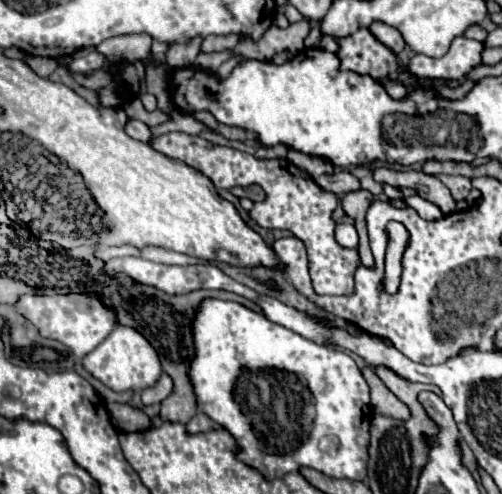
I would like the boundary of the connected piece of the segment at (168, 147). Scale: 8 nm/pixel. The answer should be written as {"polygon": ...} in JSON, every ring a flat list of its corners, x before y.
{"polygon":[[184,132,162,134,152,142,152,148,202,172,216,188,250,184,262,186,266,198,264,202,254,205,249,212,251,219,266,230,290,230,298,240,304,242,312,288,316,294,352,294,354,270,360,266,360,256,356,248,342,248,334,240,332,212,338,206,338,196,322,190,304,170,296,168,290,160,256,160,252,154,226,146,212,146,208,140]]}

